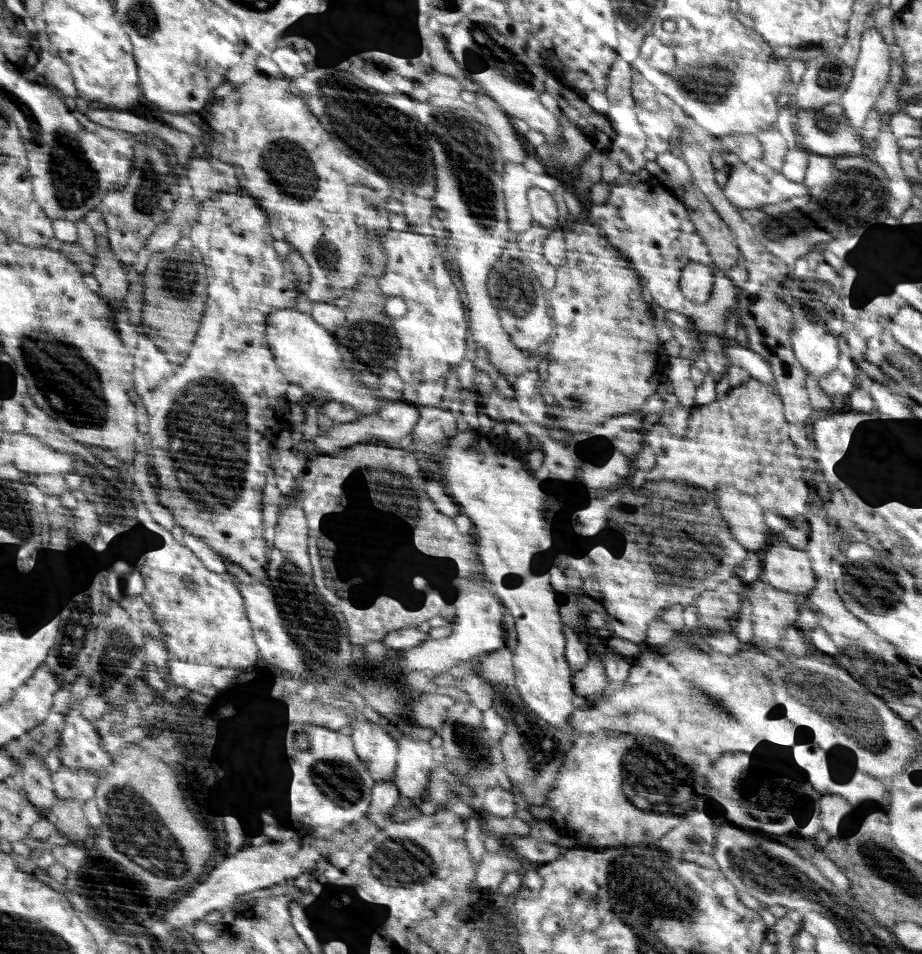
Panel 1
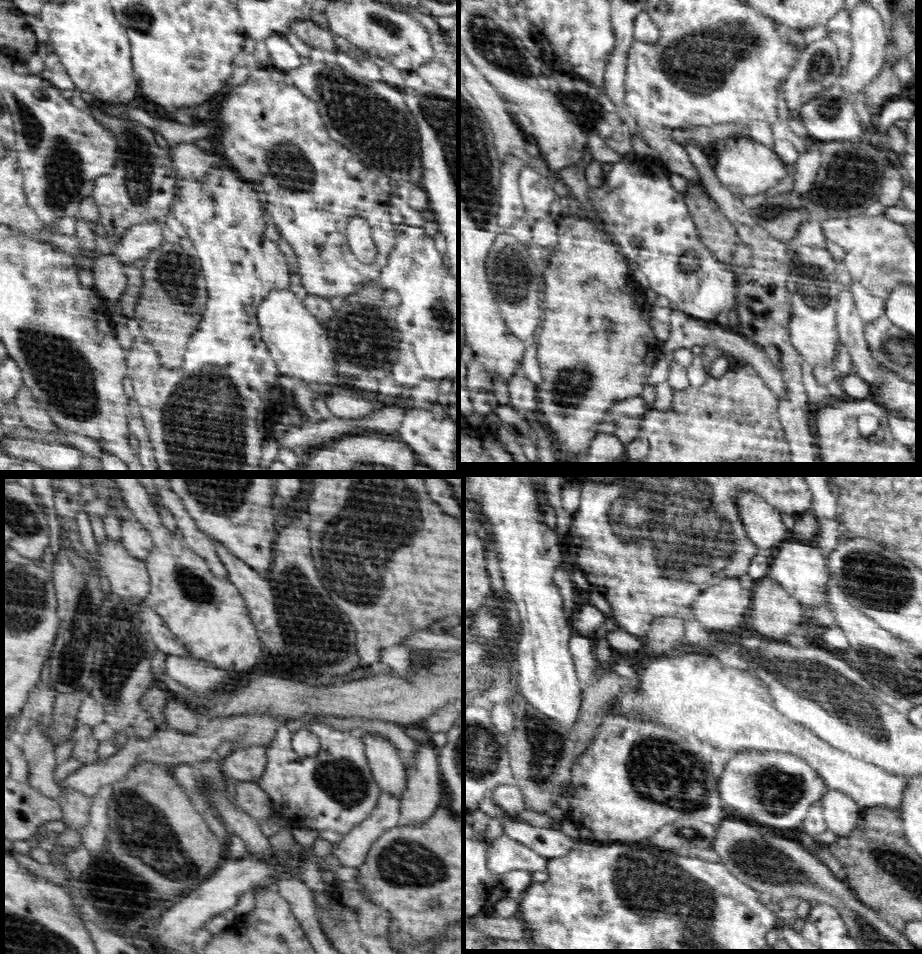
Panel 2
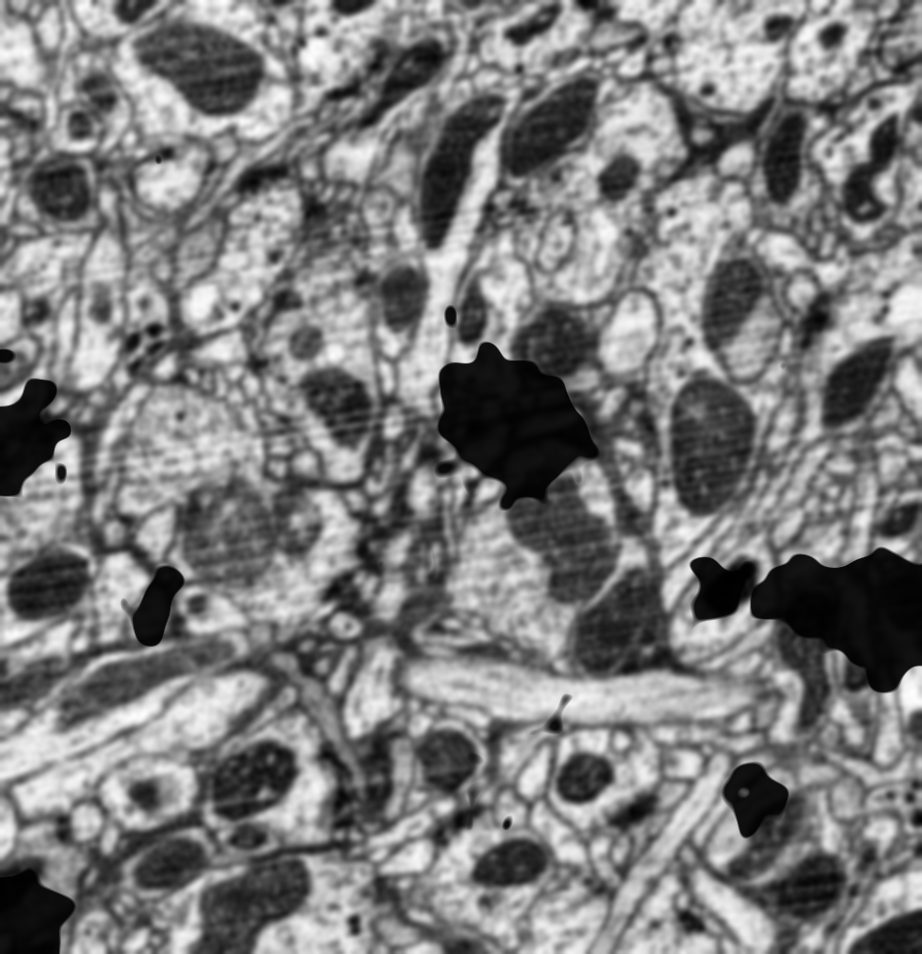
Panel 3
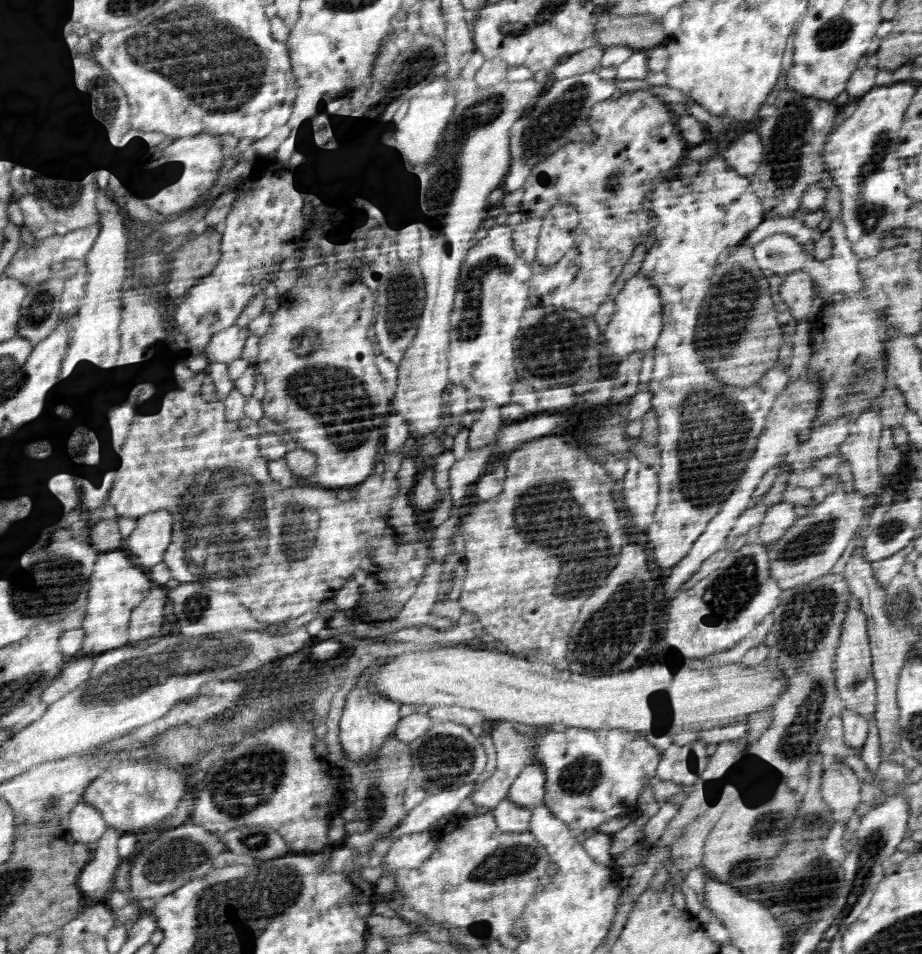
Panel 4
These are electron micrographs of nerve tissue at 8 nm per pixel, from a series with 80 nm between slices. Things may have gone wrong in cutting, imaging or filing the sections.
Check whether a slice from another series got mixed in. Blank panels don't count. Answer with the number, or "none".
none

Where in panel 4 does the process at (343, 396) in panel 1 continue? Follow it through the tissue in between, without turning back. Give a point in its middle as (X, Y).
(635, 320)

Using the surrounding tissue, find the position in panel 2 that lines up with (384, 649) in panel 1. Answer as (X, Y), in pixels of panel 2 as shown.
(389, 651)

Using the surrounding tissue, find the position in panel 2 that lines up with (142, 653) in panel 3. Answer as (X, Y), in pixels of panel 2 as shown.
(784, 648)

